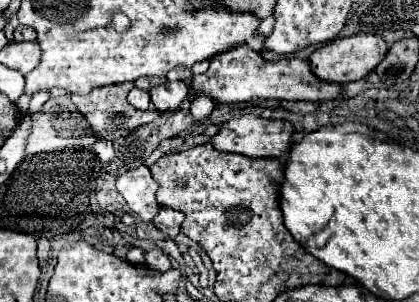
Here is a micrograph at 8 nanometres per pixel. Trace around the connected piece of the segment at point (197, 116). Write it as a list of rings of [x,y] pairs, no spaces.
[[[201,96],[201,98],[197,98],[197,100],[193,100],[193,102],[189,104],[189,116],[191,116],[193,120],[203,120],[203,118],[207,118],[207,116],[211,114],[213,106],[215,106],[215,104],[213,104],[211,98]]]

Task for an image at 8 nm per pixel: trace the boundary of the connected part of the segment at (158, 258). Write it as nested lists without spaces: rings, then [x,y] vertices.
[[[145,252],[145,262],[147,262],[149,268],[161,270],[161,272],[171,268],[171,262],[169,262],[169,258],[163,252]]]

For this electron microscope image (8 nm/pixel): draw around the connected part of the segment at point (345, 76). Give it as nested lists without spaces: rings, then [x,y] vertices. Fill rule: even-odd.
[[[355,34],[349,38],[337,38],[319,46],[309,56],[309,66],[315,72],[315,76],[319,76],[319,80],[327,80],[329,84],[347,84],[365,78],[383,60],[387,48],[389,48],[387,42],[381,36],[373,34]]]

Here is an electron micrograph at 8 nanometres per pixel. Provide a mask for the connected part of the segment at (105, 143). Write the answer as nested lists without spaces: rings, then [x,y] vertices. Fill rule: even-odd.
[[[123,82],[123,84],[111,84],[107,88],[95,88],[85,96],[71,96],[73,104],[79,108],[81,116],[89,122],[89,128],[95,132],[95,136],[101,138],[101,148],[111,148],[113,150],[113,140],[111,138],[123,138],[127,136],[133,128],[145,126],[159,118],[163,112],[159,110],[137,110],[127,102],[127,94],[133,88],[133,82]]]

